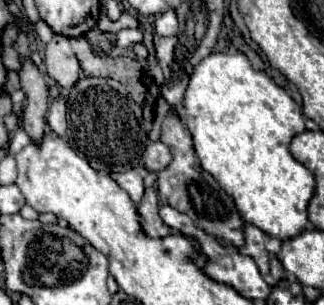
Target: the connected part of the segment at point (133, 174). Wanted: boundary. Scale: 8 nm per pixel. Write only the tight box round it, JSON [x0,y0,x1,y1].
[111,165,147,205]

